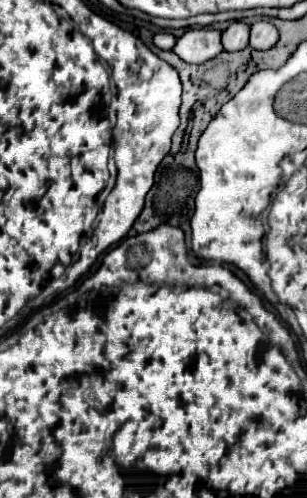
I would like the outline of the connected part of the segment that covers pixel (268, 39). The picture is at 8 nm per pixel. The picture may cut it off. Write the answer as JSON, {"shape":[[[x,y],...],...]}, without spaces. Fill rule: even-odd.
{"shape":[[[257,21],[251,25],[251,41],[253,49],[271,49],[279,41],[279,31],[269,21]]]}

